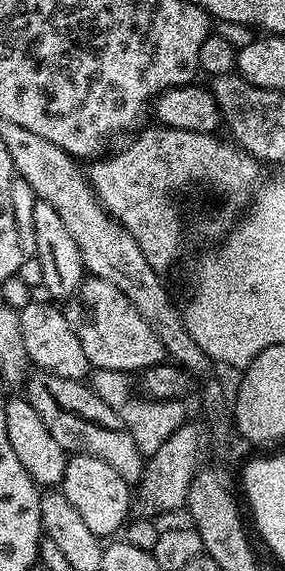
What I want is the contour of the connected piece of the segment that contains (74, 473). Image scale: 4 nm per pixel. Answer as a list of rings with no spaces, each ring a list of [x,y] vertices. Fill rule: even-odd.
[[[70,455],[65,462],[65,473],[59,485],[59,491],[75,506],[75,510],[83,522],[87,525],[91,534],[102,538],[113,538],[113,536],[124,529],[130,519],[129,496],[131,500],[131,486],[107,462],[103,462],[94,456]]]

